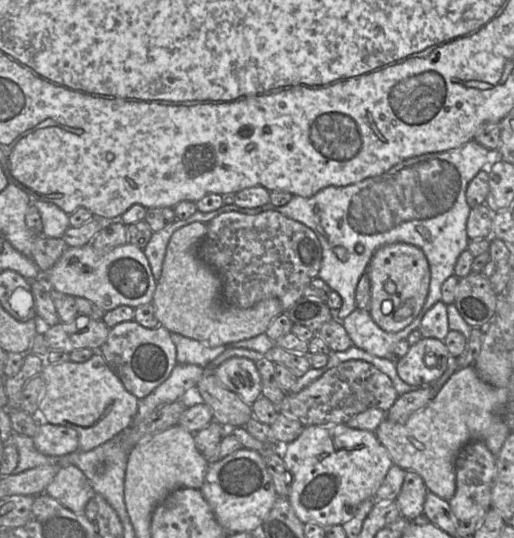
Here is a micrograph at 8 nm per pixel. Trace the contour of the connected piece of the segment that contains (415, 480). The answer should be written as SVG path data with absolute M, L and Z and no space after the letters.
M406 471L401 491L396 498L401 515L411 522L421 522L427 492L421 476L414 471Z

